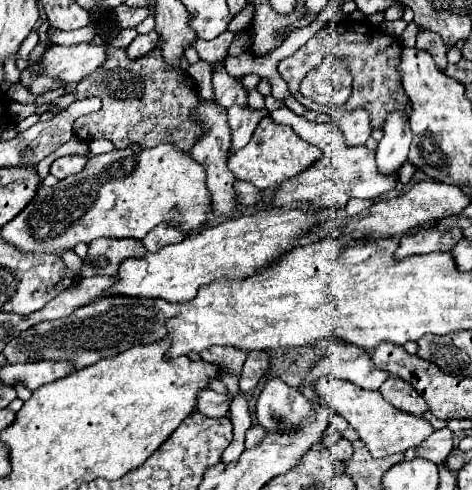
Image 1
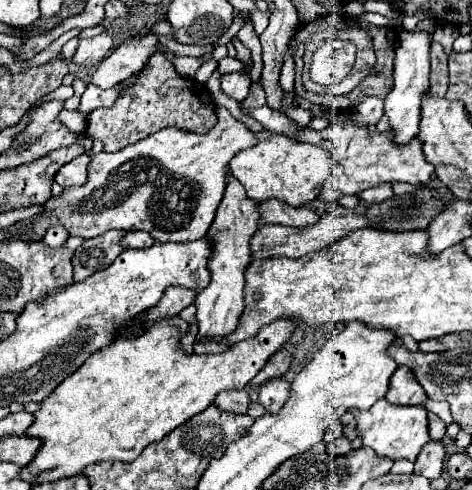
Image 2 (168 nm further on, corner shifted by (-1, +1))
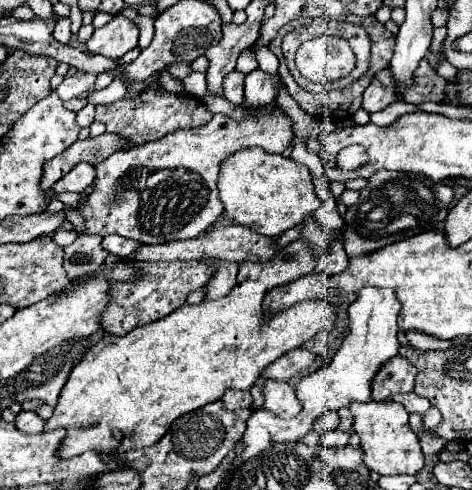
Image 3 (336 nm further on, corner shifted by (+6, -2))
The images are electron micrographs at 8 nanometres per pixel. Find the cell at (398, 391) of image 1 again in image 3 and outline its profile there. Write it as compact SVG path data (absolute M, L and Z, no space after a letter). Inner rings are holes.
M393 356L381 366L371 382L371 398L377 402L387 400L397 392L413 392L417 370L403 356Z

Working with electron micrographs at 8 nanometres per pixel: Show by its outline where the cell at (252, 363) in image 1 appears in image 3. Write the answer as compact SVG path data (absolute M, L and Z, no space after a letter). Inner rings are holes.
M297 348L297 350L291 350L289 354L283 354L271 366L267 366L263 376L265 378L273 378L273 380L289 380L297 372L309 368L313 364L313 360L315 360L315 356L309 350Z

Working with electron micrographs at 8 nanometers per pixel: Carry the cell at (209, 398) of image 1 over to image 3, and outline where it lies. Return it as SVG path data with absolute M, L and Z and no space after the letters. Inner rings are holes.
M227 390L223 396L223 404L227 410L239 410L239 408L249 408L251 402L251 392L249 390Z

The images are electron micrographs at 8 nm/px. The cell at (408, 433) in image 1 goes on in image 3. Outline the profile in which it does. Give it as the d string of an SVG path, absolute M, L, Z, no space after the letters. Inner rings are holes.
M353 402L349 406L353 414L353 430L361 438L363 462L369 470L377 474L417 474L423 468L423 454L417 436L409 428L407 410L397 402Z

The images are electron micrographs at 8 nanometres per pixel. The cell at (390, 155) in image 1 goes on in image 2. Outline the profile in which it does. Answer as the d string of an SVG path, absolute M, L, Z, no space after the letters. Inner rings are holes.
M400 31L398 33L398 47L394 59L394 89L388 93L384 101L384 115L388 117L390 131L394 133L394 143L398 147L406 145L412 137L418 135L418 121L420 121L420 95L430 87L428 83L428 47L430 37L428 33L412 33Z

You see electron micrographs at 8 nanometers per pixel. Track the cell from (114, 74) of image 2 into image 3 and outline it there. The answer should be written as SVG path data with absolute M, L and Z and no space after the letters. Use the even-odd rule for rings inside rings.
M77 72L77 74L71 74L71 76L65 76L63 82L55 88L57 96L65 102L65 100L71 100L71 98L77 98L81 94L89 94L95 86L95 74L83 74L83 72Z

